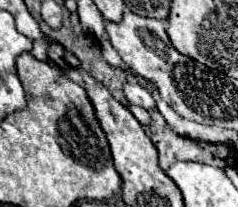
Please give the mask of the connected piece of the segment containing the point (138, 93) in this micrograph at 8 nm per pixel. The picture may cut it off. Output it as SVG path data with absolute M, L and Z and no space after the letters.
M123 83L123 93L125 97L135 103L135 105L141 105L143 109L155 109L155 101L149 93L147 87L143 85L129 85L129 83Z

